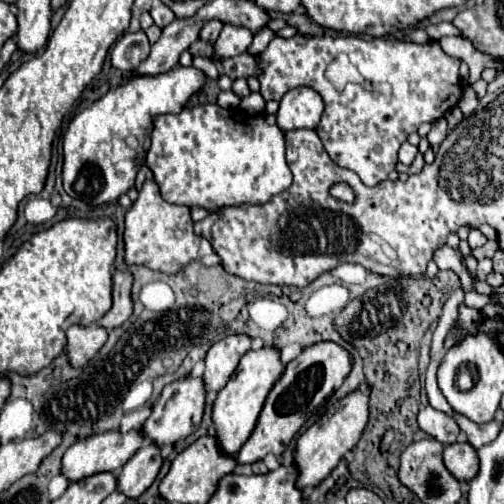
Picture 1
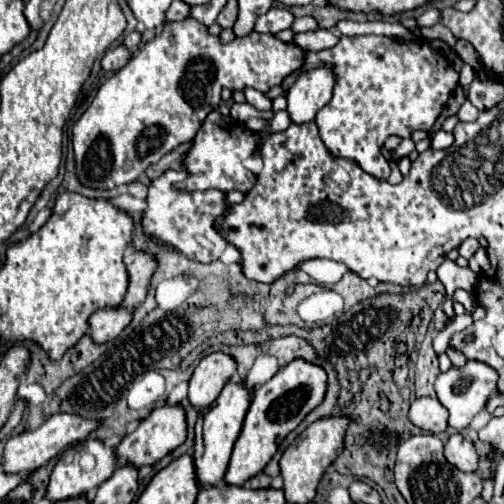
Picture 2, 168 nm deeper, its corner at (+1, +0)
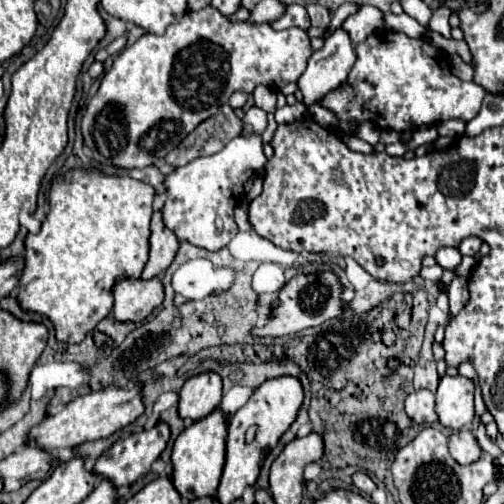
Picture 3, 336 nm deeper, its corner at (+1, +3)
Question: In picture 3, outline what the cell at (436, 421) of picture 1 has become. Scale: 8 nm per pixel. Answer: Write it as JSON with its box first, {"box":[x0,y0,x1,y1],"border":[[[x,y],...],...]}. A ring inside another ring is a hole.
{"box":[406,389,438,425],"border":[[[428,389],[414,391],[406,397],[406,413],[408,417],[418,425],[434,425],[438,421],[436,409],[434,409],[434,393]]]}

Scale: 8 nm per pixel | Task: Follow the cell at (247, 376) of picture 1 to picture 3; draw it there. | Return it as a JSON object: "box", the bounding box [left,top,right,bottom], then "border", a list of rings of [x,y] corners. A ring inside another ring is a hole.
{"box":[172,407,228,501],"border":[[[218,407],[214,409],[214,413],[210,413],[210,417],[202,417],[202,421],[190,423],[184,429],[184,433],[180,433],[180,437],[176,439],[172,451],[172,465],[174,465],[172,481],[184,501],[216,493],[218,481],[222,477],[222,465],[226,461],[226,429],[228,419]]]}

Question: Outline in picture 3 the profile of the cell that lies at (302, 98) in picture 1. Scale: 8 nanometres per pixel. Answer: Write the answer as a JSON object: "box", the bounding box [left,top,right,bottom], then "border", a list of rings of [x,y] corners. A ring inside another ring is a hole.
{"box":[298,29,356,105],"border":[[[336,29],[322,49],[314,51],[306,71],[298,79],[298,89],[304,95],[304,105],[318,103],[328,91],[342,85],[356,61],[354,45],[344,29]]]}

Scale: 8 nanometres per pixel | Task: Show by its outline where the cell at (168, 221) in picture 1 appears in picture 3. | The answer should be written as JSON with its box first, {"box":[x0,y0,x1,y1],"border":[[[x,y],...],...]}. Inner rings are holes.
{"box":[162,135,266,251],"border":[[[260,135],[234,137],[224,149],[214,155],[198,157],[178,169],[174,169],[164,179],[166,201],[162,205],[164,225],[178,237],[178,241],[188,241],[206,251],[218,251],[238,233],[234,221],[236,195],[242,195],[244,183],[254,171],[266,165],[266,155],[262,151]],[[222,217],[222,233],[216,227],[216,221]]]}

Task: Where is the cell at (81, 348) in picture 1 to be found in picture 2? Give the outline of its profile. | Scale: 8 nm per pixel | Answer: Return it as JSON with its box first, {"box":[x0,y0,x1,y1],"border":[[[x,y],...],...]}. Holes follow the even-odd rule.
{"box":[90,306,134,344],"border":[[[112,306],[112,308],[100,308],[90,316],[90,336],[94,342],[102,344],[108,340],[114,340],[130,322],[132,322],[134,310],[124,306]]]}

